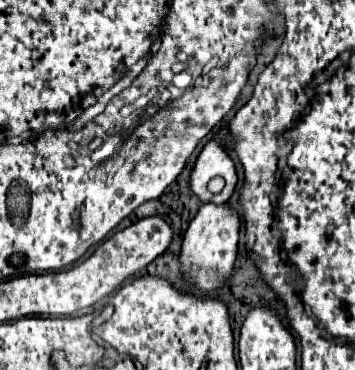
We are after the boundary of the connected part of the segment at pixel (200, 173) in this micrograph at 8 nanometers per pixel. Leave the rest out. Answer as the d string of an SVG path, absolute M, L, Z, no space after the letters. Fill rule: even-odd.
M209 141L199 155L195 169L191 171L193 193L201 199L201 203L207 203L207 201L225 203L233 195L235 185L237 185L237 171L235 171L233 159L229 157L229 153L225 151L225 147L219 141ZM213 177L225 179L225 187L219 195L209 193L209 189L207 189L207 183Z

